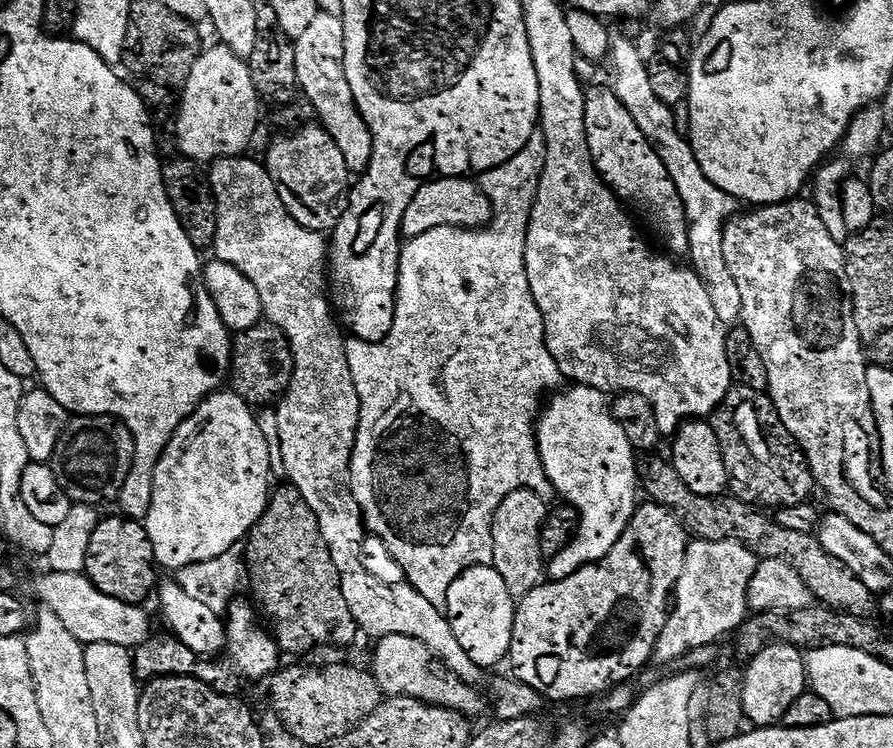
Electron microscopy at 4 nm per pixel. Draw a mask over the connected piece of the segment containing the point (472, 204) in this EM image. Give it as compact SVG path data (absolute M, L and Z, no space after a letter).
M441 176L427 181L420 187L418 194L412 196L410 206L406 206L406 214L400 227L401 237L411 238L418 234L426 234L426 230L439 228L470 228L479 230L492 220L492 203L480 188L475 179L462 176Z

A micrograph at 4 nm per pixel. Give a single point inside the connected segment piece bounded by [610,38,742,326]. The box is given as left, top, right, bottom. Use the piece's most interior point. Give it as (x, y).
(708, 208)

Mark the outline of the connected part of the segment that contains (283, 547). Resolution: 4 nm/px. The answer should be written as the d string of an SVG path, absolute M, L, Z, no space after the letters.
M285 487L271 493L267 510L246 537L246 580L252 583L251 599L254 604L256 599L257 606L272 623L271 631L281 653L311 653L317 646L344 650L347 644L355 642L358 627L343 597L342 575L334 566L331 551L322 538L318 518L306 504L306 499L296 487Z

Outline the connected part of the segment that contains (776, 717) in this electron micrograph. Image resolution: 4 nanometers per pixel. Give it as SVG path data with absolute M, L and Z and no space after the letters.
M771 644L743 669L742 702L747 723L752 726L776 726L781 723L786 709L809 687L806 656L801 649L789 644Z

